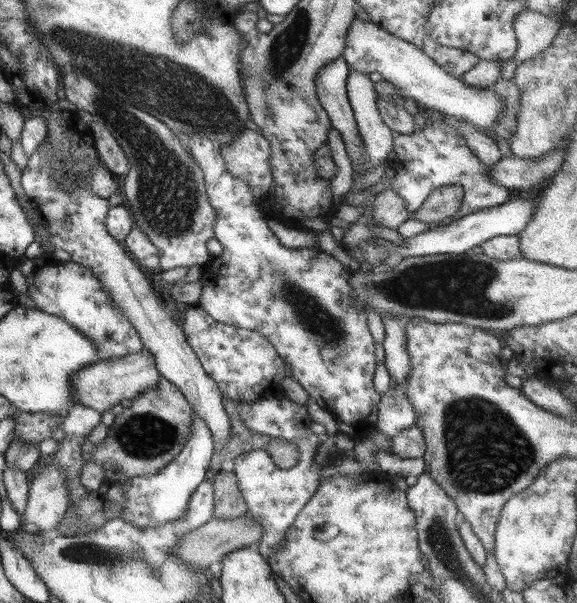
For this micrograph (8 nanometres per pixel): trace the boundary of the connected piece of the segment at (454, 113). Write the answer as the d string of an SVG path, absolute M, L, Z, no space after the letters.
M355 18L351 22L351 28L347 31L345 37L345 50L343 50L342 58L350 65L350 69L361 71L365 75L377 72L383 75L385 81L389 81L401 97L413 99L420 107L434 110L444 115L455 117L469 124L473 124L476 128L487 128L491 130L497 118L502 115L502 99L491 88L478 88L467 85L461 78L453 76L437 65L433 58L425 55L417 46L389 34L383 27L380 27L371 20L362 21Z

